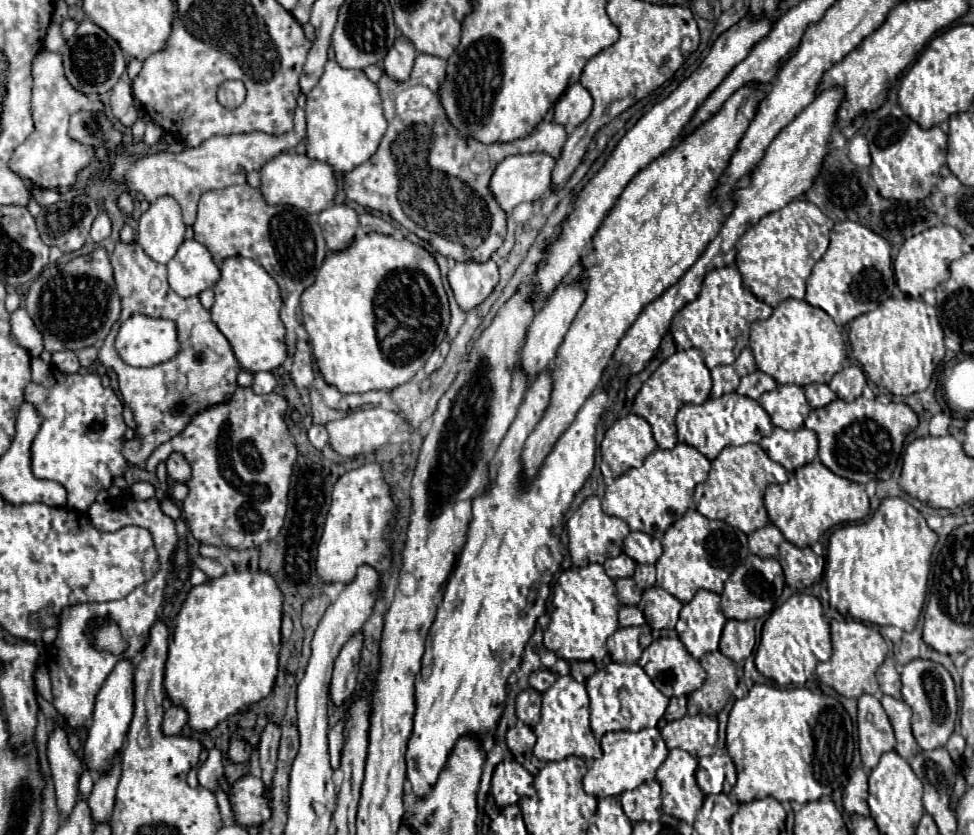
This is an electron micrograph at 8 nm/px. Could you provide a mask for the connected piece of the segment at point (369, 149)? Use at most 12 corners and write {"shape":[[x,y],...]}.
{"shape":[[333,58],[307,96],[307,156],[349,172],[385,134],[379,88]]}

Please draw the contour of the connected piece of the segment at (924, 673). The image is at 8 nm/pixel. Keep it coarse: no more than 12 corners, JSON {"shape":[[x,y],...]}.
{"shape":[[931,660],[901,668],[903,700],[923,750],[947,744],[957,720],[949,672]]}

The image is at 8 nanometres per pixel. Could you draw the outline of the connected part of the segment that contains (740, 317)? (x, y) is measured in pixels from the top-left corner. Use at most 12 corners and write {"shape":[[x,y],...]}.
{"shape":[[715,268],[675,314],[677,350],[697,348],[707,368],[733,364],[751,322],[772,308],[737,268]]}

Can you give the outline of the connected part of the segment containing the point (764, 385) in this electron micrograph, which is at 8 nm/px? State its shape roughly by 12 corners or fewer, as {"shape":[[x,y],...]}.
{"shape":[[761,370],[741,378],[737,394],[757,400],[777,382]]}

